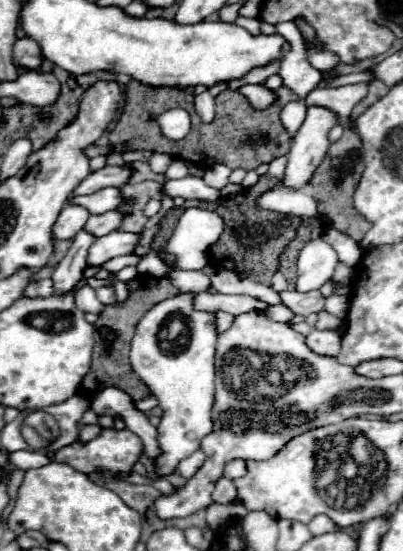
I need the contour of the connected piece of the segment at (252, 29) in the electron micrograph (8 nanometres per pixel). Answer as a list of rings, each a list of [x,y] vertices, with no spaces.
[[[238,16],[236,18],[236,26],[246,28],[252,36],[258,36],[260,34],[260,22],[256,18],[242,18],[242,16]]]

